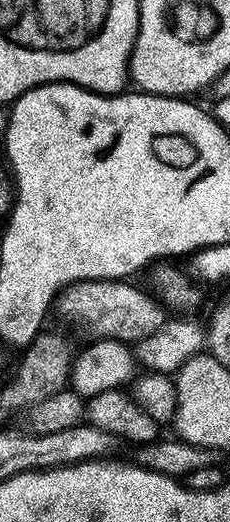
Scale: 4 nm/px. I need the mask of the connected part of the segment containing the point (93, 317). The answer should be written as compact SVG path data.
M81 279L64 287L57 296L57 309L67 323L84 327L99 339L136 345L161 330L169 320L169 311L158 298L146 295L131 281L122 279Z

